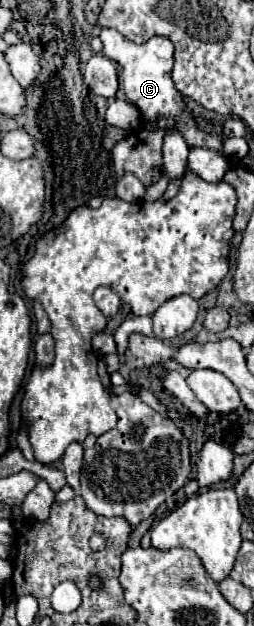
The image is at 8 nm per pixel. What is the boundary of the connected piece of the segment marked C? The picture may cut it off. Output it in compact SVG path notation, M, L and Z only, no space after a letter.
M101 29L99 37L103 41L103 55L113 59L121 67L121 83L123 83L127 99L141 111L145 121L155 119L159 115L173 115L173 117L177 117L177 121L179 121L177 129L187 139L189 147L207 147L207 149L221 151L221 145L223 145L221 137L215 137L215 135L209 135L209 133L203 133L197 129L197 123L193 121L191 113L187 111L183 97L171 83L173 43L167 37L151 37L145 43L135 43L135 41L125 39L115 29Z

